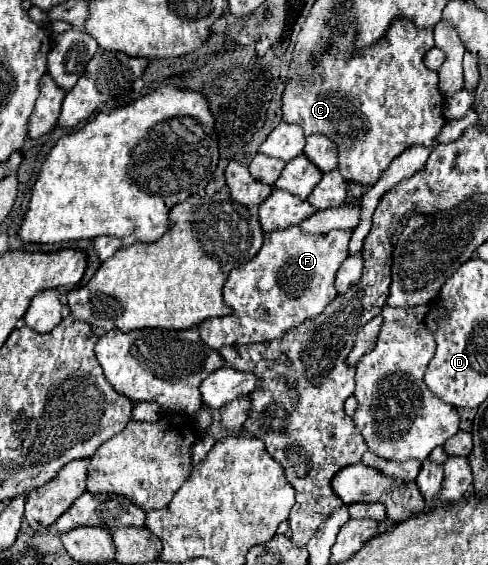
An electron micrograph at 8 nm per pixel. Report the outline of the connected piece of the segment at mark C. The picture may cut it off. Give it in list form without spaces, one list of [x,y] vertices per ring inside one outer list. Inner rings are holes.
[[[334,16],[330,26],[330,44],[328,44],[328,48],[320,54],[320,58],[314,62],[312,78],[310,78],[308,82],[302,82],[302,80],[294,78],[294,80],[290,80],[290,82],[286,84],[284,98],[282,98],[282,102],[284,102],[282,114],[284,114],[284,120],[286,120],[286,122],[292,122],[292,124],[302,126],[302,128],[304,128],[304,136],[310,136],[310,134],[324,134],[324,136],[328,136],[332,142],[336,142],[336,146],[338,146],[338,150],[340,150],[340,174],[342,174],[346,180],[350,180],[350,182],[358,182],[358,184],[364,184],[364,186],[372,186],[372,184],[378,182],[380,174],[390,166],[390,162],[392,162],[396,156],[400,156],[406,148],[418,146],[418,144],[420,144],[420,146],[428,146],[428,148],[438,146],[436,134],[440,132],[440,128],[442,128],[442,124],[444,124],[444,120],[446,120],[446,118],[444,118],[444,98],[442,98],[442,94],[440,94],[440,90],[438,90],[438,74],[432,72],[432,70],[428,70],[428,68],[424,66],[424,54],[434,46],[434,28],[418,28],[418,26],[414,26],[414,22],[410,22],[408,18],[396,18],[396,20],[390,24],[390,28],[386,30],[386,34],[384,34],[378,42],[374,42],[372,46],[366,46],[366,48],[360,48],[360,50],[358,50],[356,44],[354,44],[354,40],[356,40],[356,38],[354,38],[356,28],[350,18]]]

